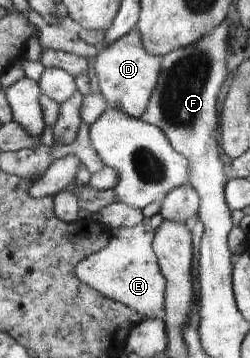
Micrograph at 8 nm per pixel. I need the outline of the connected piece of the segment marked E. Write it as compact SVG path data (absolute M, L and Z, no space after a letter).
M149 224L111 229L111 240L106 248L91 254L77 268L80 280L106 297L134 309L148 319L164 308L164 273L159 265L153 242L157 229Z

